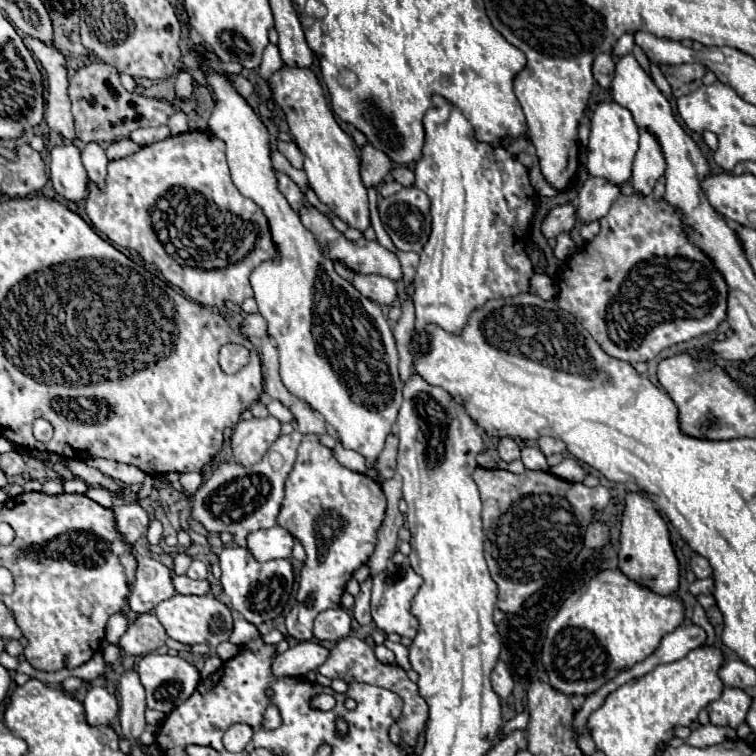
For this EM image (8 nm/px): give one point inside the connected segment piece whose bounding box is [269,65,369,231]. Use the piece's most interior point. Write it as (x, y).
(331, 164)

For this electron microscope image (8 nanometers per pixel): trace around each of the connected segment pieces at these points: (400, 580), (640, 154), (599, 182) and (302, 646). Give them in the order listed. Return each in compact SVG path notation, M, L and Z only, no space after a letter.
M389 561L387 569L373 577L373 589L371 589L371 617L377 629L383 633L397 633L401 637L413 639L417 633L417 619L409 613L411 599L415 597L417 589L421 587L421 577L411 569L409 563L401 563L399 567Z
M641 129L641 143L633 161L633 177L631 177L633 193L639 197L647 197L653 191L657 179L663 177L663 173L665 173L665 159L661 147L649 131Z
M589 177L577 197L577 221L591 223L607 215L613 201L619 197L619 187L599 177Z
M303 641L295 647L289 647L285 653L275 657L273 673L277 677L291 675L291 677L303 677L309 671L317 671L329 657L329 649L325 649L317 641Z

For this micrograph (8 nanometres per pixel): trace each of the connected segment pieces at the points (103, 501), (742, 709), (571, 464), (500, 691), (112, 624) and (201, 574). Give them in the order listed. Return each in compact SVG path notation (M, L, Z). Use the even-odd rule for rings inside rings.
M89 487L87 493L85 493L89 499L93 499L95 503L103 505L103 507L111 507L113 505L113 495L111 491L103 489L103 487Z
M725 687L723 695L717 701L707 705L709 719L711 719L713 725L737 729L745 721L745 715L749 711L751 701L753 699L751 699L751 695L747 691Z
M573 457L563 459L559 465L551 467L549 471L553 471L553 475L557 475L557 477L569 481L569 483L581 483L581 481L585 481L585 477L587 477L587 473L583 471L583 467L581 467Z
M501 659L497 661L497 665L495 665L493 673L491 673L491 683L493 683L495 693L501 699L507 699L511 695L511 691L513 691L513 679L511 679L511 675L507 671L507 665Z
M113 613L111 617L109 617L109 621L107 621L107 629L105 629L105 639L109 641L109 643L117 643L123 635L125 635L125 631L131 627L131 619L125 615L125 613Z
M193 559L189 569L187 569L187 577L191 577L191 579L207 579L207 575L209 575L207 565L203 561L199 561L199 559Z

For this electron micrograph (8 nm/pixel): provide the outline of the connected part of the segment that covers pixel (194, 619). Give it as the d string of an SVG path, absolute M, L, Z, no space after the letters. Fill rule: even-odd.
M175 595L155 607L155 617L159 623L165 627L167 635L179 643L185 645L195 645L195 643L205 643L205 645L219 645L221 641L229 639L229 633L233 629L233 617L227 605L217 601L213 595Z

